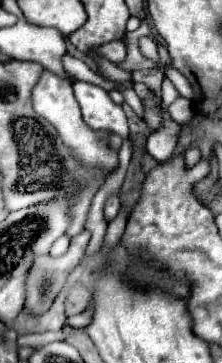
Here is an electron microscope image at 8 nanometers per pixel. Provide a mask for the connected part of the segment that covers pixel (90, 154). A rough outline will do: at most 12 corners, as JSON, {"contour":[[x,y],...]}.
{"contour":[[44,70],[32,104],[80,164],[116,170],[108,132],[82,120],[72,84]]}

